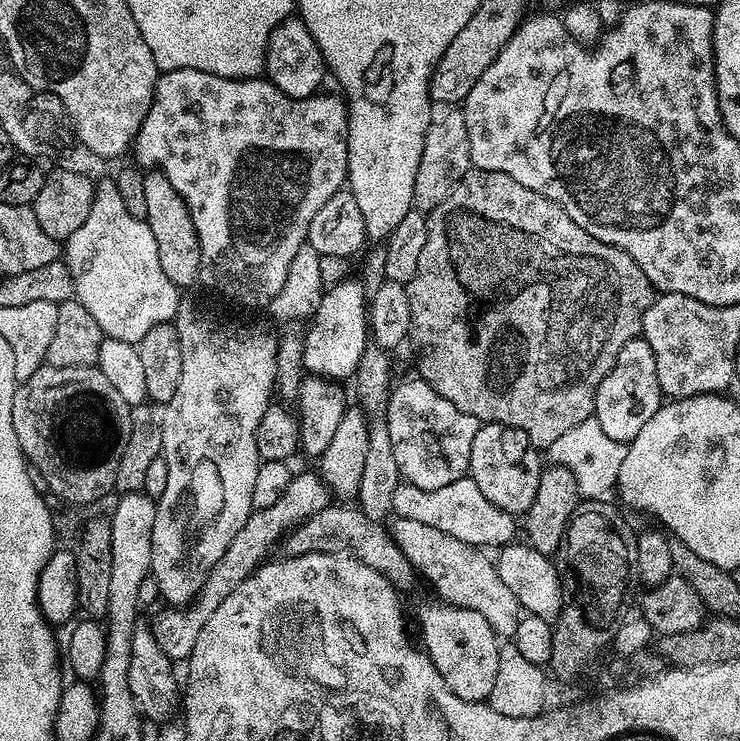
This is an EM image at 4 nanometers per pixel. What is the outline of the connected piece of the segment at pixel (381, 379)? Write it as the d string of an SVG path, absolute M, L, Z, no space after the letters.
M369 346L358 362L354 377L356 396L360 399L358 401L359 407L367 410L371 416L368 422L366 466L362 466L358 507L366 518L377 522L384 522L389 519L392 511L391 502L394 490L401 487L402 484L398 462L394 462L394 449L390 447L390 430L387 422L384 421L384 414L388 411L388 394L394 384L394 379L392 380L392 364L388 361L388 356L389 353L385 349Z

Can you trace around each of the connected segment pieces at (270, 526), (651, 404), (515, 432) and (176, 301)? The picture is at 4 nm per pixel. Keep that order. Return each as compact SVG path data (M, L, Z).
M315 471L300 472L293 475L290 486L282 493L282 498L274 502L274 506L255 509L246 518L246 526L234 534L234 542L226 546L226 554L218 560L214 570L206 578L204 588L190 606L164 606L161 612L150 621L150 627L158 646L162 646L162 654L166 654L173 662L187 661L188 655L194 650L194 642L198 642L198 634L202 634L202 626L210 622L210 614L222 606L222 602L239 584L245 583L252 573L259 569L273 555L272 547L279 545L284 537L306 522L318 510L328 507L330 493L324 480Z
M642 338L626 342L618 353L618 362L602 378L596 395L594 417L602 426L607 437L627 445L638 432L653 418L662 405L662 393L658 386L658 366L654 362L654 350Z
M484 424L478 430L478 434L474 434L474 446L470 446L470 466L468 471L470 477L478 484L478 489L482 490L482 494L486 496L494 504L494 506L500 507L502 510L511 514L526 514L530 510L530 506L534 502L534 494L538 494L538 482L540 481L540 473L542 471L542 463L540 464L541 453L538 451L535 444L530 442L530 438L522 430L517 428L503 428L500 424Z
M115 179L96 184L90 214L86 214L86 222L68 236L62 259L74 278L75 299L90 310L107 339L139 345L150 330L175 321L182 303L181 289L166 278L158 262L158 242L154 242L148 221L134 218L134 214L126 210Z

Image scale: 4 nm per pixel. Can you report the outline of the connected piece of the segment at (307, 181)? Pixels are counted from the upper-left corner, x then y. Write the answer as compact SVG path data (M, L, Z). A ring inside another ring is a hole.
M188 68L188 84L186 84L186 126L146 126L140 128L134 143L135 163L144 170L158 170L168 179L170 186L178 190L178 194L188 203L190 218L194 222L194 230L198 234L198 250L200 251L199 283L205 284L212 292L241 304L244 308L264 308L271 305L273 298L282 290L282 282L286 282L286 274L294 254L308 239L308 227L314 222L314 214L326 206L326 202L336 192L345 187L348 179L348 105L339 95L324 96L317 94L306 98L290 98L282 94L267 78L251 80L231 80L214 74L206 74L206 70L190 70ZM178 136L178 142L172 140Z

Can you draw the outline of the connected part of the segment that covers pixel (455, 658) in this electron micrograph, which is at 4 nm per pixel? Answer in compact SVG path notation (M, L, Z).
M435 602L420 608L420 640L422 650L434 662L438 674L466 702L475 704L487 701L498 673L498 656L501 641L490 628L490 623L476 610Z

